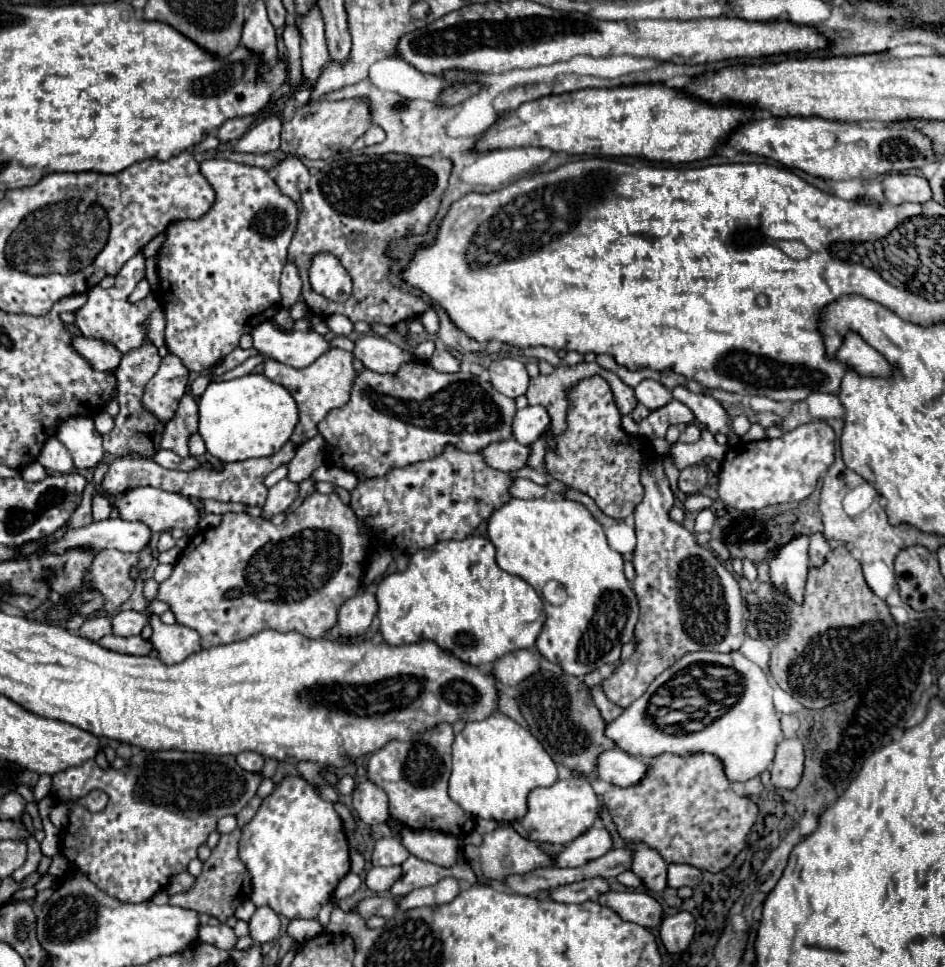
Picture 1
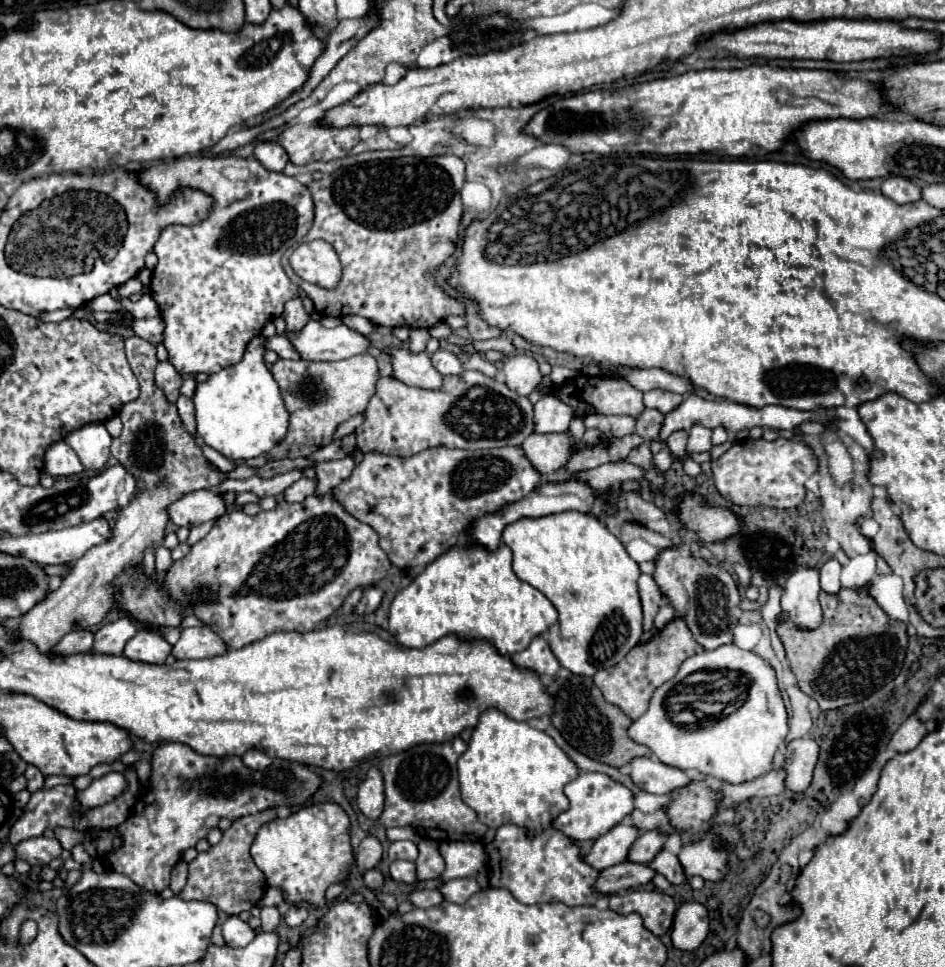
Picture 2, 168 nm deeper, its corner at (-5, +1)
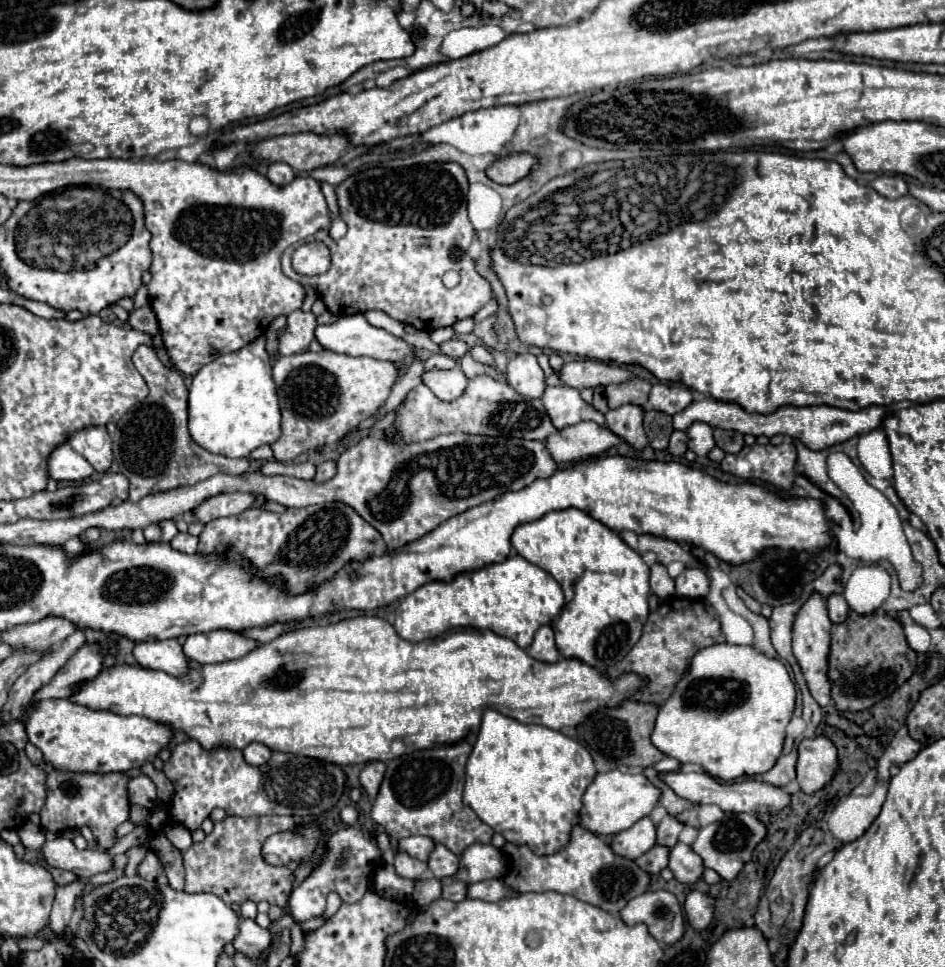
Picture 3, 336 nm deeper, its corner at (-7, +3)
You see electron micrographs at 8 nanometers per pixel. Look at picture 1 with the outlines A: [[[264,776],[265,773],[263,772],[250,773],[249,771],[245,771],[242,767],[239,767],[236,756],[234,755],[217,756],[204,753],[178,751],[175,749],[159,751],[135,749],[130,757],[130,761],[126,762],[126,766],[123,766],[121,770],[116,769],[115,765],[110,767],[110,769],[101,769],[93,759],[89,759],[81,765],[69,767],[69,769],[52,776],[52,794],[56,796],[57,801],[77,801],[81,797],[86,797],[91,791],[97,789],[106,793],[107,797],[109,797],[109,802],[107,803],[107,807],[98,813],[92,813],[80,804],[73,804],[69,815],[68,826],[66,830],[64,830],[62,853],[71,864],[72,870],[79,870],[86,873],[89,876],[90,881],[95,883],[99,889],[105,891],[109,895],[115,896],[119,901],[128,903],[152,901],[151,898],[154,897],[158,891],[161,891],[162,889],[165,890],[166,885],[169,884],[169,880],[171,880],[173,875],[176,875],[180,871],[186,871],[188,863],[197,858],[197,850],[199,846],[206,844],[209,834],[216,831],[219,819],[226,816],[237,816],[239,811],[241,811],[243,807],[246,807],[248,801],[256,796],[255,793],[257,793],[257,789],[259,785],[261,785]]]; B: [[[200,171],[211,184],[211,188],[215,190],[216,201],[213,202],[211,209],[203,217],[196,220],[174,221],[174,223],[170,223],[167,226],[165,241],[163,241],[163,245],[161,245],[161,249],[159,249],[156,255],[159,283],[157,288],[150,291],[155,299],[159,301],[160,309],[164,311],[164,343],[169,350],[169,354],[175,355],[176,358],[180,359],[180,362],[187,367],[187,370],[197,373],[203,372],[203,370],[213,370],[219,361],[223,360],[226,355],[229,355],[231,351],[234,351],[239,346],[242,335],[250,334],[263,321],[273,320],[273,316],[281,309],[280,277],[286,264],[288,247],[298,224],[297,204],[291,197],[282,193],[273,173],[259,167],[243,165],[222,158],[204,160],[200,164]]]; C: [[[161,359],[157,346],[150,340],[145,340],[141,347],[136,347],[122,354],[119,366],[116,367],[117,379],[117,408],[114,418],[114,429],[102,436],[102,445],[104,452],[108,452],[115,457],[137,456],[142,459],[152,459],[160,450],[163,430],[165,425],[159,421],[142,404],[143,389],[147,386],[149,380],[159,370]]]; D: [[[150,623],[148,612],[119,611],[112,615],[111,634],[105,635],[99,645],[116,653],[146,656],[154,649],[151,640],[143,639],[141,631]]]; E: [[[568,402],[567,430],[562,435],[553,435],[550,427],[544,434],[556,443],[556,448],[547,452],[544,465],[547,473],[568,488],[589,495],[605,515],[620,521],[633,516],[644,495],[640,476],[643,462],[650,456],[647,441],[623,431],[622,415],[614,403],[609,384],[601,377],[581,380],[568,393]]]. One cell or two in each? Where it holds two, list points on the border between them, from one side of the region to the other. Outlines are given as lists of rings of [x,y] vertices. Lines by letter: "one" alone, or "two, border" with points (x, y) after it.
A: one
B: one
C: one
D: two, border (111, 634), (116, 636), (139, 634)
E: one

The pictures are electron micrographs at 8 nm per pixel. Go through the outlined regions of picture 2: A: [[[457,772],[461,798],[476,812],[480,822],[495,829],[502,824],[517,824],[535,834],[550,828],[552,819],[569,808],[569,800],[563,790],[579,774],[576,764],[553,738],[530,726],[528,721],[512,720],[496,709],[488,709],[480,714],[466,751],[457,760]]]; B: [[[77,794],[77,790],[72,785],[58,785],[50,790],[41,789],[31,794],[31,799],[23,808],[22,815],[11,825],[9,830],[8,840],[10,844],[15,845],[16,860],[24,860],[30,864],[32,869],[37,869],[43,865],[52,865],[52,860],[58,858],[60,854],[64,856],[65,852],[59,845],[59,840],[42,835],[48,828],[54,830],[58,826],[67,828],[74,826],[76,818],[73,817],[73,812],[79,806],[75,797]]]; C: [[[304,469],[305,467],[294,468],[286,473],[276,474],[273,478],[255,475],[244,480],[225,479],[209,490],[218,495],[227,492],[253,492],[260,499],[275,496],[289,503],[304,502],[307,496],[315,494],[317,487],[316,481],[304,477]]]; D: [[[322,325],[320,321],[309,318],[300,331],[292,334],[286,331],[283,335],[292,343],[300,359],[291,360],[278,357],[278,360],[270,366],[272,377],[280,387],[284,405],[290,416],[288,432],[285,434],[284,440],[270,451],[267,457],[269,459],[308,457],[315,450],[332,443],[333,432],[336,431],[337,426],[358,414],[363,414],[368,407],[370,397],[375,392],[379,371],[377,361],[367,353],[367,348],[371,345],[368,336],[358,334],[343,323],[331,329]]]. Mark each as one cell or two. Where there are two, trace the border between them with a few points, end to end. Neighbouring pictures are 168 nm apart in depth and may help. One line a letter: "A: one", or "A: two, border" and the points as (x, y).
A: one
B: two, border (41, 836), (28, 837), (14, 844)
C: two, border (303, 477), (294, 481), (280, 495), (280, 498)
D: two, border (366, 353), (356, 353), (349, 357), (334, 360), (308, 361), (300, 359)

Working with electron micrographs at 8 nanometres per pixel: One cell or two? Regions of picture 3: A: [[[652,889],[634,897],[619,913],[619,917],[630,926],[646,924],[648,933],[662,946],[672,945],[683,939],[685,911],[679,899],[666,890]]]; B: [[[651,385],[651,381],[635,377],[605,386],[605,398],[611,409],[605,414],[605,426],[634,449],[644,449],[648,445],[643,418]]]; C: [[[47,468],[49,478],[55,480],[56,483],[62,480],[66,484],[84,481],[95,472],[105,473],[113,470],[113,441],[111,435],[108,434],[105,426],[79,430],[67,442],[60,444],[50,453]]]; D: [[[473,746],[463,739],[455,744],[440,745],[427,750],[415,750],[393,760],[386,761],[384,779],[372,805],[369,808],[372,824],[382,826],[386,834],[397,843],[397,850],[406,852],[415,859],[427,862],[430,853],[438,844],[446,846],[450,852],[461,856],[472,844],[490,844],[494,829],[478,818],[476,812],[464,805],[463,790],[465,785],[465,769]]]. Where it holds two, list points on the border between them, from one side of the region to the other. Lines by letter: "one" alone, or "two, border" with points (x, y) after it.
A: one
B: two, border (645, 408), (635, 403), (624, 403), (611, 409)
C: two, border (68, 441), (82, 456), (95, 471)
D: two, border (396, 842), (404, 837), (419, 834), (427, 835), (436, 844)

